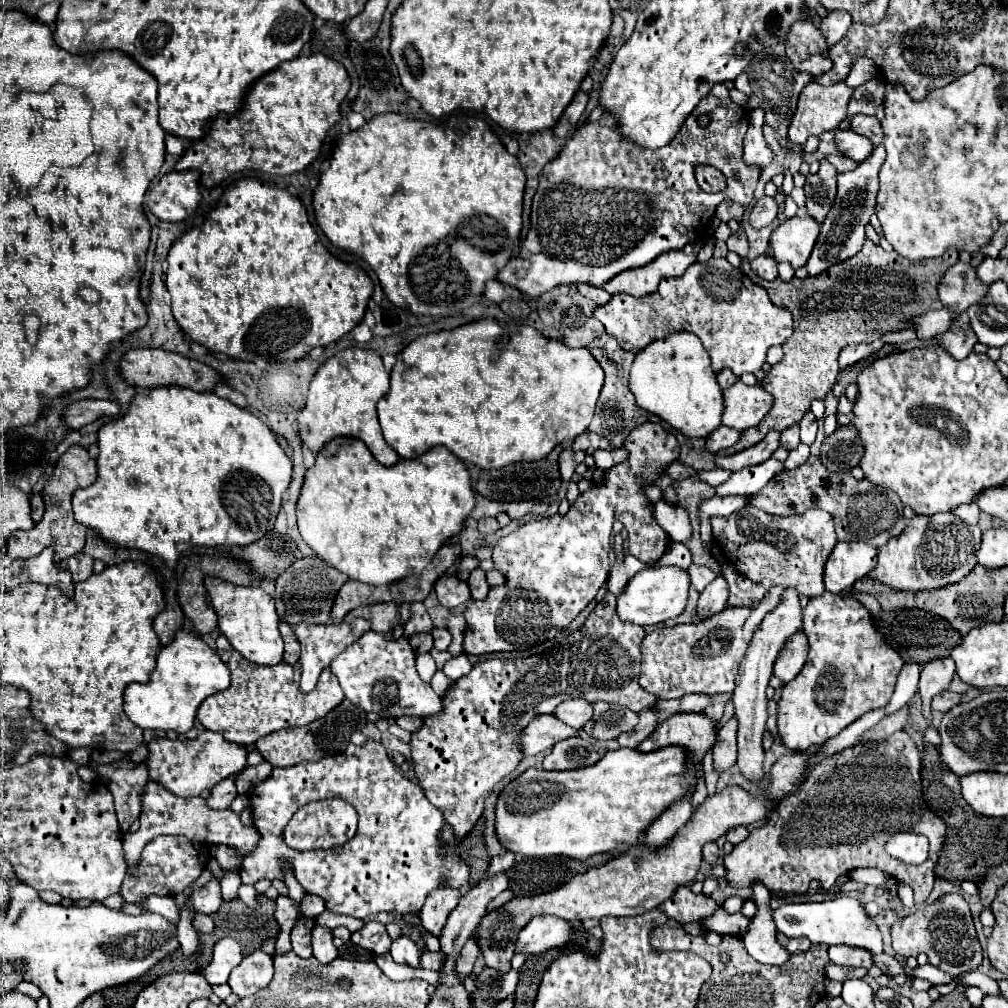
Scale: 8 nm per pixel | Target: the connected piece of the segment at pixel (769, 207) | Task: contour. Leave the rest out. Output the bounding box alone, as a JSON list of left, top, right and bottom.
[748,196,778,228]

